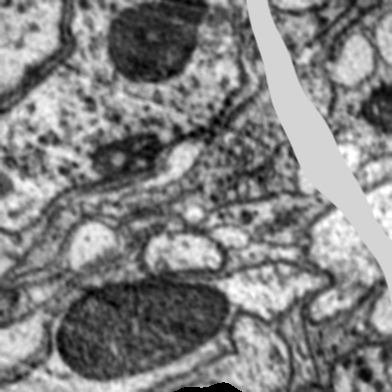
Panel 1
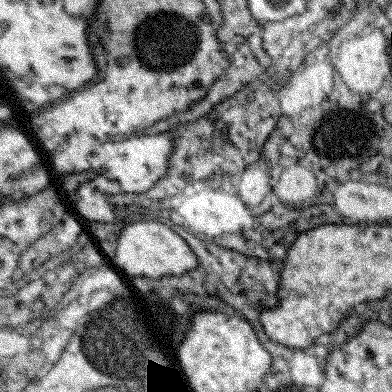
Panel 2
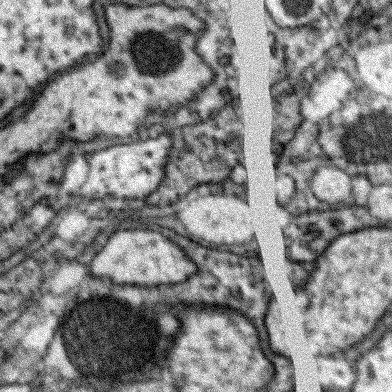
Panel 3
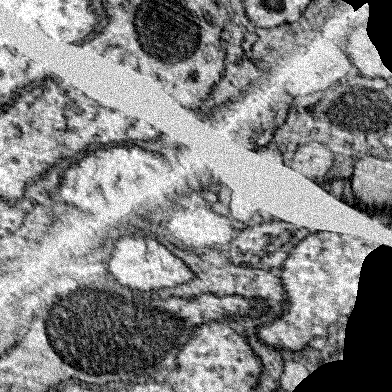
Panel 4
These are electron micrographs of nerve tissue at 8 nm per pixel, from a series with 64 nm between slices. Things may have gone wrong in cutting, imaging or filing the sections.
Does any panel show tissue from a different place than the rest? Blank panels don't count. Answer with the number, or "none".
none

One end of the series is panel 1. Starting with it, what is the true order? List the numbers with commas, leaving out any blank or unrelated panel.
1, 4, 2, 3

